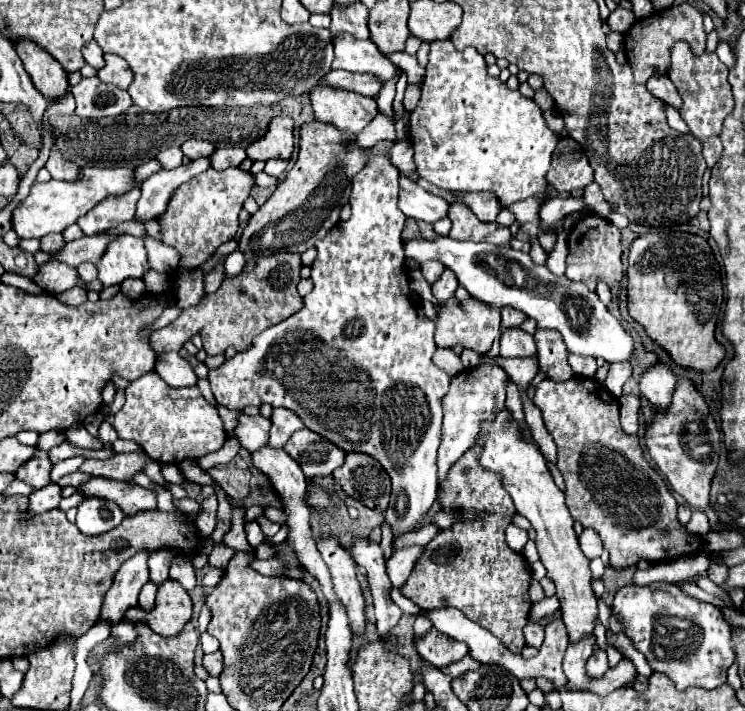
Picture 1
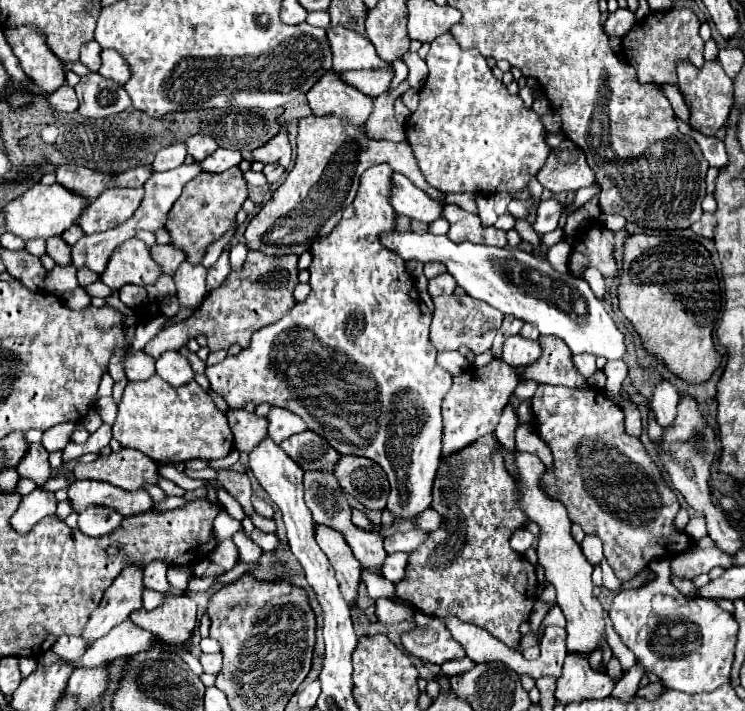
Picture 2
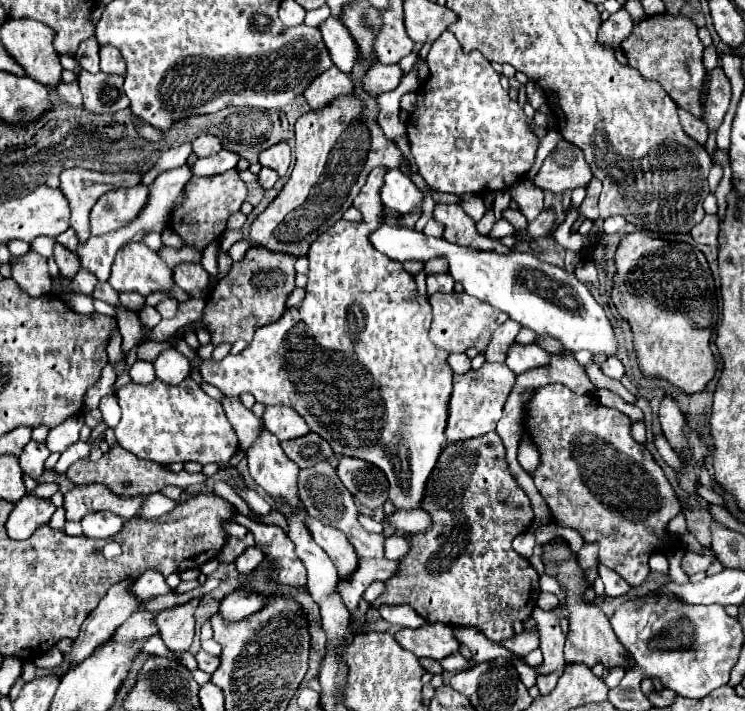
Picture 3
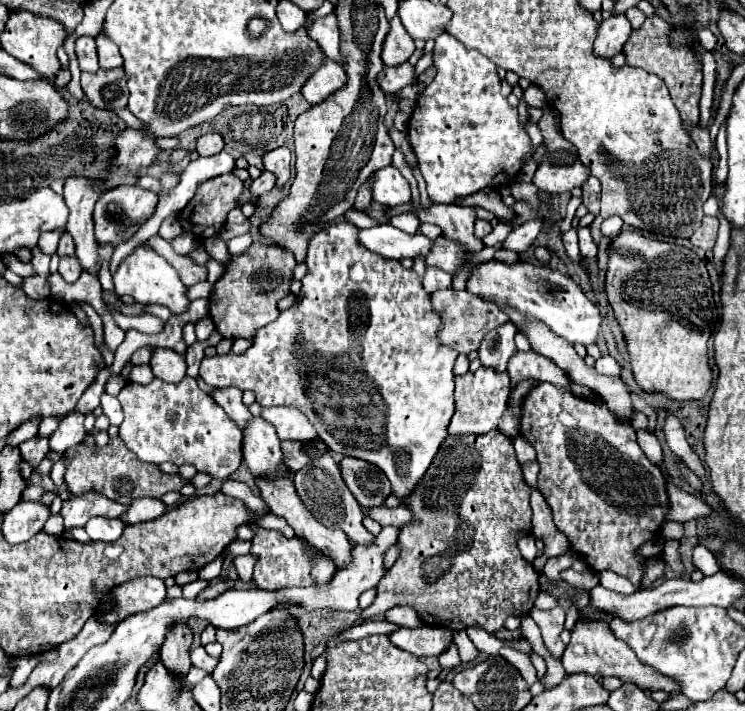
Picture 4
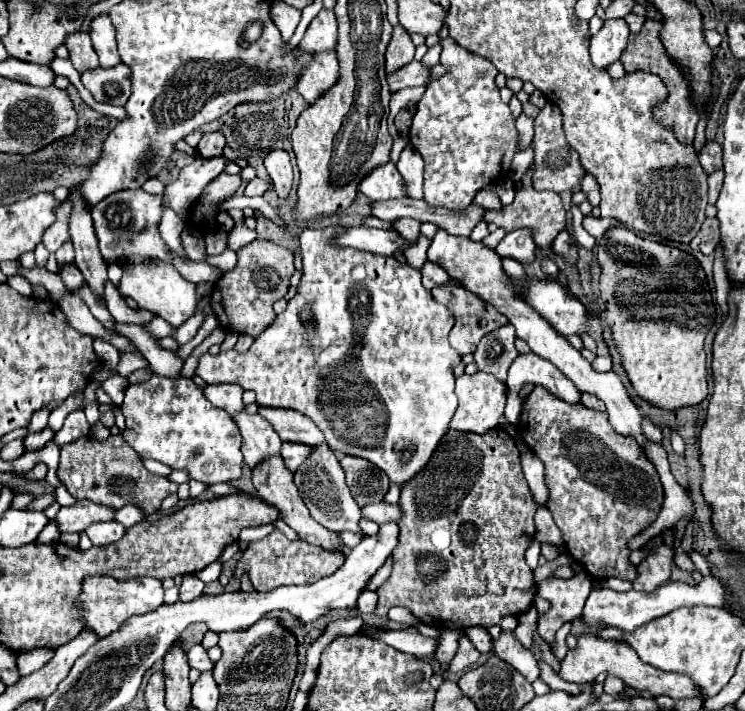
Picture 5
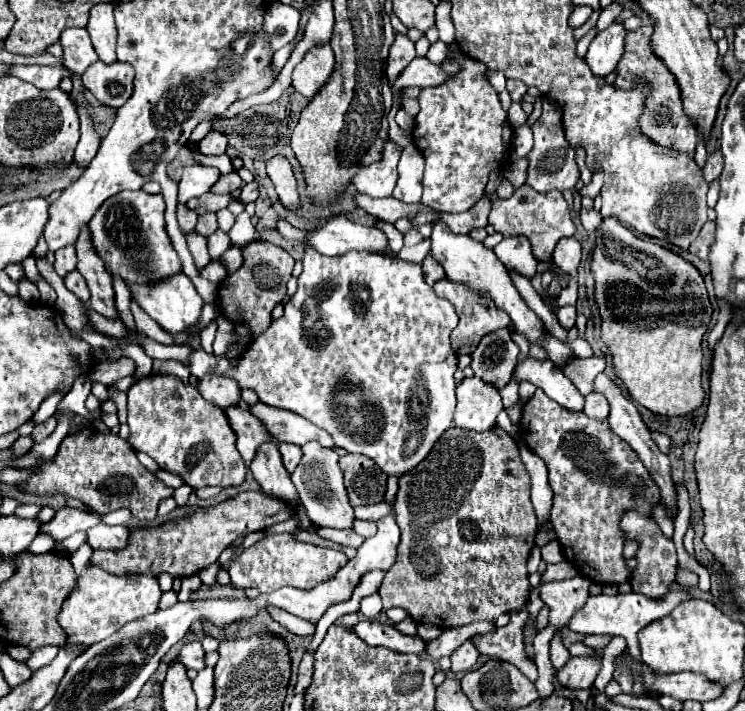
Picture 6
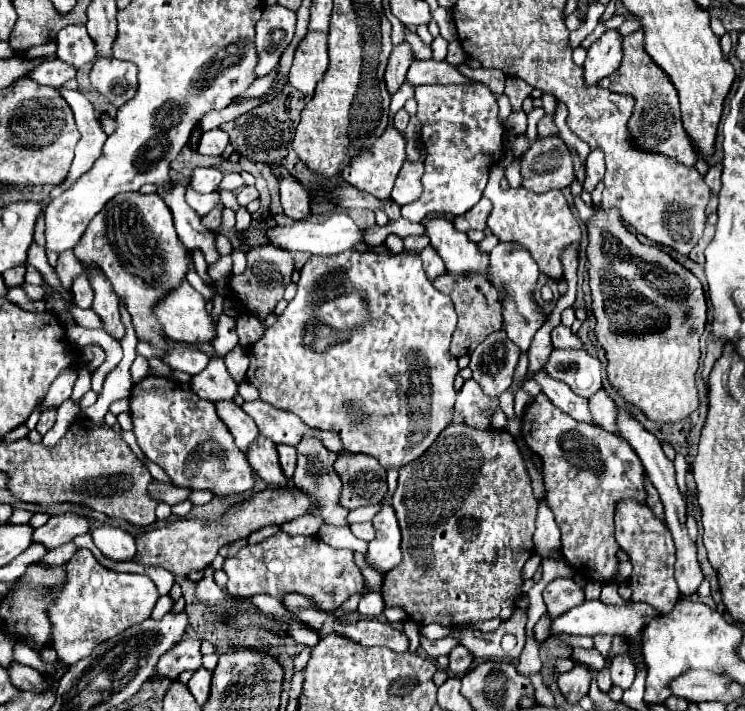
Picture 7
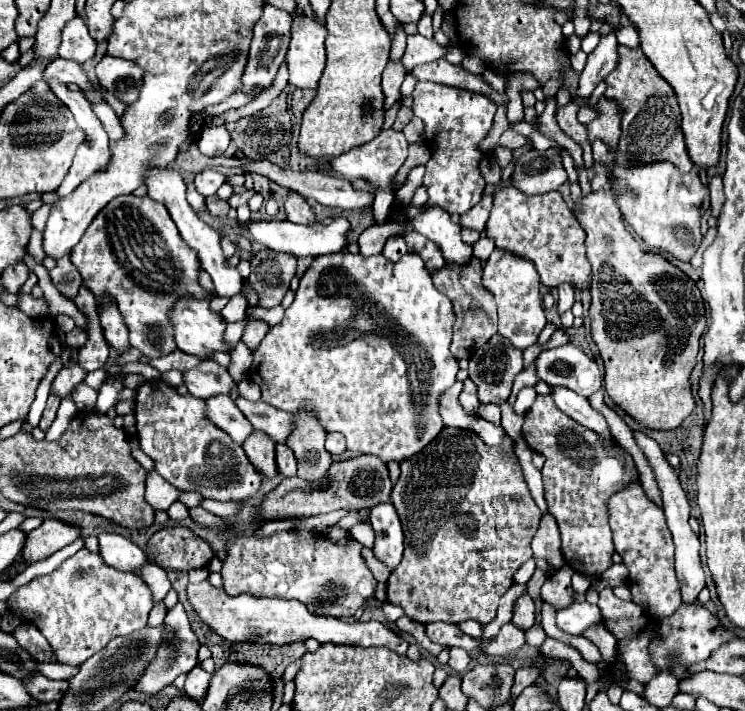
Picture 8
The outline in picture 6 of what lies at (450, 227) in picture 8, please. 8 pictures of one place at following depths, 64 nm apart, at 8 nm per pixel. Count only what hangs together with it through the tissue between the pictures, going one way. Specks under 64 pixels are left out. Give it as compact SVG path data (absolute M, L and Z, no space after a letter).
M440 220L434 222L430 240L432 240L432 250L430 250L432 256L444 266L446 276L448 276L452 282L468 284L468 286L478 288L478 290L482 290L484 294L492 296L494 302L496 302L496 306L500 306L500 308L512 318L512 322L516 324L518 332L522 332L532 344L540 344L540 346L550 354L550 360L552 360L552 362L558 364L558 362L562 362L562 360L568 362L568 360L574 358L572 350L570 350L564 342L556 340L554 336L550 336L550 334L544 330L544 324L542 324L540 318L526 306L526 302L520 298L520 294L518 294L518 290L514 288L508 272L504 270L502 262L492 254L492 250L488 250L482 242L472 240L470 236L454 234L454 232L448 230L448 226L444 226L444 222L440 222Z

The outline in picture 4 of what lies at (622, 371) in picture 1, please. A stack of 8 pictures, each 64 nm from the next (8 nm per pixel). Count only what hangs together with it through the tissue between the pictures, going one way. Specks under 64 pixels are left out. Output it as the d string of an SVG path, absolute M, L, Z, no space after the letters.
M602 356L596 360L596 366L594 366L600 374L608 374L608 376L618 376L620 374L620 366L618 362L612 358L612 356Z

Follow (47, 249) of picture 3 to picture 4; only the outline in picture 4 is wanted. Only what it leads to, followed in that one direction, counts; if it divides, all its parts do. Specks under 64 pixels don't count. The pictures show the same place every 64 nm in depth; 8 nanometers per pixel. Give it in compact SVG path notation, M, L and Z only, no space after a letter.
M48 230L48 232L44 232L44 234L40 236L38 246L42 248L42 252L44 252L44 254L48 254L48 256L56 254L56 248L58 248L60 234L62 234L62 232L64 232L64 230Z

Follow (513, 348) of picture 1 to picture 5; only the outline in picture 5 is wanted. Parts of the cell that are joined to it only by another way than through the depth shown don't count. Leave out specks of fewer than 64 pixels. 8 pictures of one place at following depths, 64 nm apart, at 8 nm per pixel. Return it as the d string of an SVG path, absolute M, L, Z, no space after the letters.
M520 354L510 370L508 370L508 402L506 402L506 418L510 424L518 424L520 418L520 398L518 398L518 390L526 384L538 384L544 386L550 394L554 394L556 398L562 398L568 404L580 404L580 390L574 386L572 380L568 380L564 374L560 374L560 370L556 370L556 366L552 366L552 362L540 358L538 354Z

